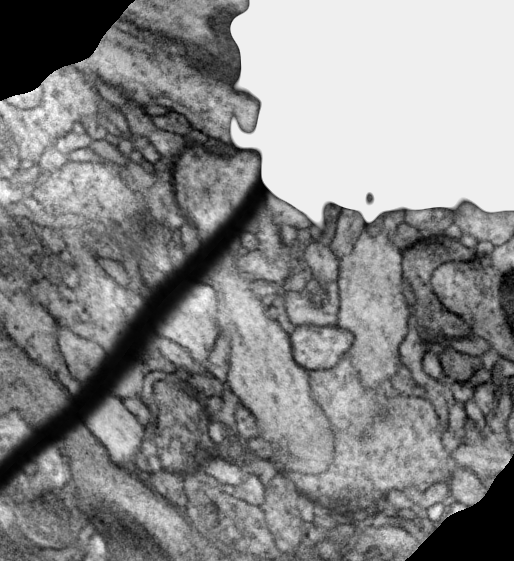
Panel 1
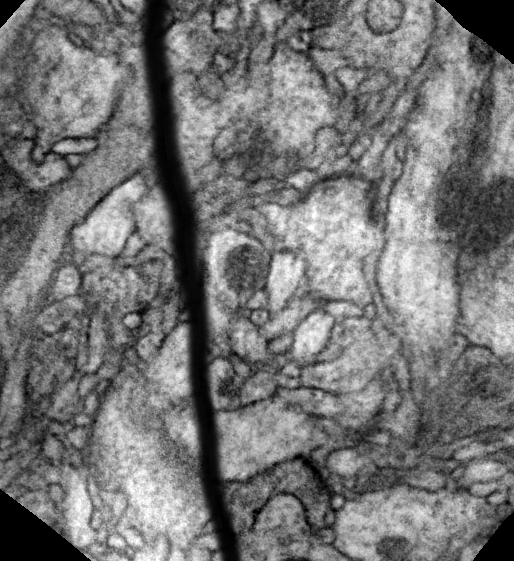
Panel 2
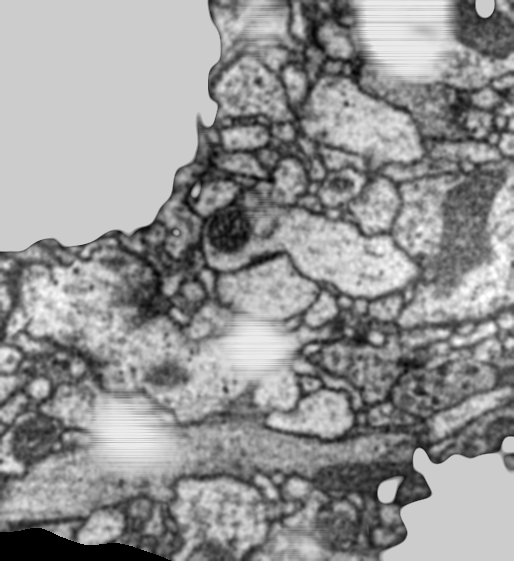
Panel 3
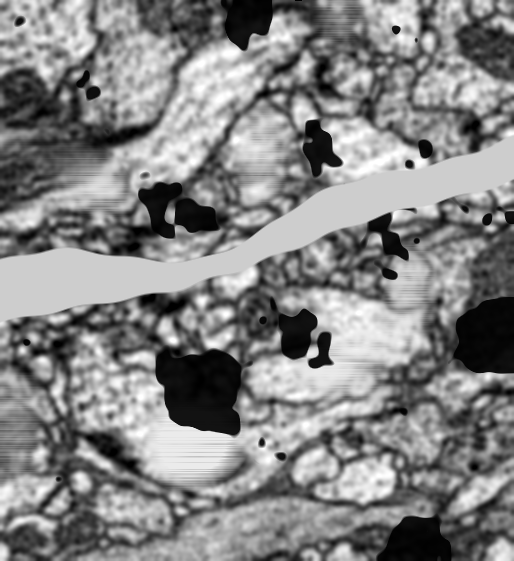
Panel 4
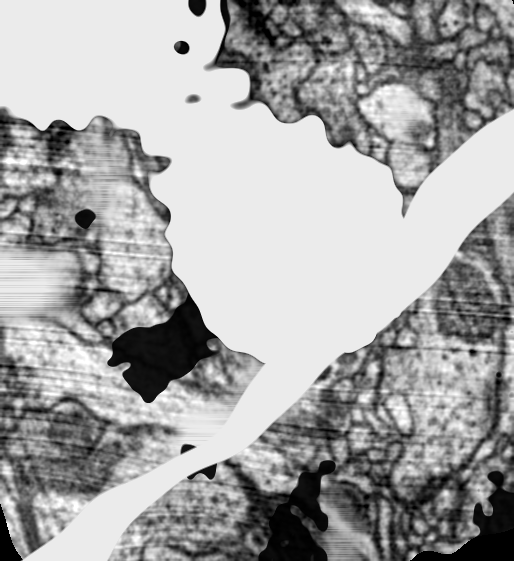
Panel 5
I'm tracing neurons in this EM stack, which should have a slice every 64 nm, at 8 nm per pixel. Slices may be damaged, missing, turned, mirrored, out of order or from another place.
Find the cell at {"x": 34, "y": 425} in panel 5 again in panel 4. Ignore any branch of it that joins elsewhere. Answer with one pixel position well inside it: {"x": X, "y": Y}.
{"x": 198, "y": 9}

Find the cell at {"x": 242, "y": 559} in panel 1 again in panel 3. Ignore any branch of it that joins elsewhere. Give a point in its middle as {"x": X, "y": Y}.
{"x": 434, "y": 451}

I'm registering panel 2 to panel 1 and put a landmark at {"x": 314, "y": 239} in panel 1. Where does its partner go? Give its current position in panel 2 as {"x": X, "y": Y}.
{"x": 280, "y": 370}

